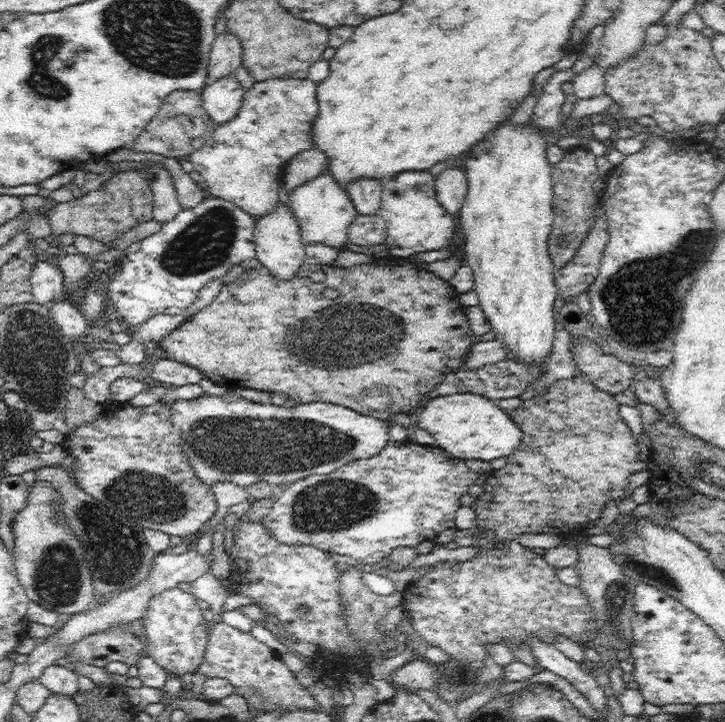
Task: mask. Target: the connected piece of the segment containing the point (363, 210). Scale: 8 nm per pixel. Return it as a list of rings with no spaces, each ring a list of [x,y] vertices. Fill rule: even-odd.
[[[358,178],[354,182],[350,182],[345,190],[352,199],[353,205],[357,210],[357,214],[375,214],[380,208],[383,193],[380,180],[375,178]]]

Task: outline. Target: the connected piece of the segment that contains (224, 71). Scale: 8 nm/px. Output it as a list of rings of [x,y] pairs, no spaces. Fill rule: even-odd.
[[[222,31],[212,46],[210,54],[210,66],[208,66],[207,78],[209,82],[233,75],[235,70],[243,65],[243,49],[236,35]]]

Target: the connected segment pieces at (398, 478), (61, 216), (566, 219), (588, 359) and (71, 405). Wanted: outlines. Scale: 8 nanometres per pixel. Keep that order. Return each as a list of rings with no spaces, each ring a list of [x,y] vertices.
[[[388,440],[388,444],[384,446],[384,450],[380,454],[366,459],[356,460],[348,463],[340,469],[334,470],[330,474],[310,474],[308,478],[302,478],[300,481],[294,481],[292,484],[286,485],[280,492],[273,508],[265,518],[265,526],[269,532],[272,532],[274,538],[279,542],[288,545],[314,545],[320,549],[324,549],[330,553],[350,555],[362,564],[378,564],[380,560],[389,556],[392,549],[401,546],[412,546],[416,548],[418,544],[424,541],[433,541],[439,533],[453,528],[455,526],[454,513],[462,504],[460,499],[468,494],[468,488],[471,485],[478,484],[477,480],[480,478],[476,472],[472,472],[462,459],[455,458],[448,454],[446,450],[440,448],[438,445],[423,445],[422,443],[406,441]]]
[[[128,169],[114,173],[98,190],[84,191],[81,197],[54,204],[48,212],[52,234],[48,238],[58,247],[60,234],[82,234],[104,244],[111,243],[128,229],[153,218],[153,192],[146,171]]]
[[[586,146],[575,147],[566,150],[564,158],[552,166],[553,223],[547,238],[547,249],[554,270],[563,268],[572,261],[594,224],[595,208],[600,205],[600,197],[592,187],[600,176],[596,167],[596,157]]]
[[[580,336],[570,351],[580,372],[584,372],[600,390],[614,395],[622,393],[636,382],[632,364],[616,360],[610,353],[603,353],[598,343],[586,337]]]
[[[72,385],[67,395],[67,407],[63,417],[69,428],[67,437],[76,427],[91,423],[101,412],[101,406],[102,404],[88,399],[83,389]]]

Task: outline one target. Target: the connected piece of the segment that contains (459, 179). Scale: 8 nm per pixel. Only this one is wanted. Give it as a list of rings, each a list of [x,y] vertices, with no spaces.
[[[444,170],[435,177],[436,198],[446,212],[459,214],[467,193],[467,178],[462,170]]]

